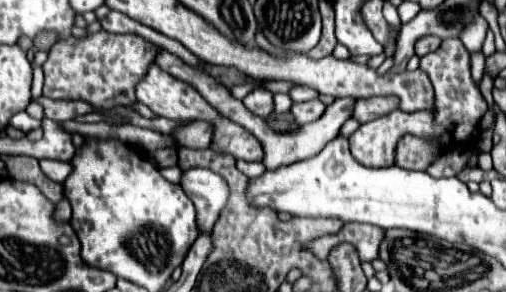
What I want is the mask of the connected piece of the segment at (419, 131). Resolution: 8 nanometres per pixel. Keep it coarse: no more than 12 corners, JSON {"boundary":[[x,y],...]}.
{"boundary":[[445,39],[421,57],[433,109],[391,111],[349,137],[365,167],[395,165],[405,135],[475,143],[487,111],[471,55]]}

